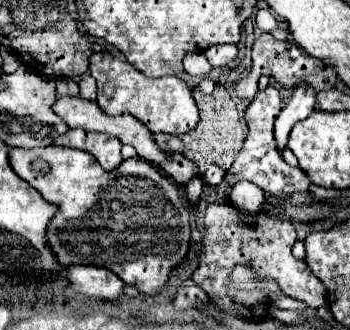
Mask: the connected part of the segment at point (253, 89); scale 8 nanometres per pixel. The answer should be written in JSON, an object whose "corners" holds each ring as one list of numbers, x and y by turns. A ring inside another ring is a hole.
{"corners":[[250,72,246,78,238,80,238,84,234,84,234,90,240,98,254,100,256,94,258,94,258,76,254,72]]}

